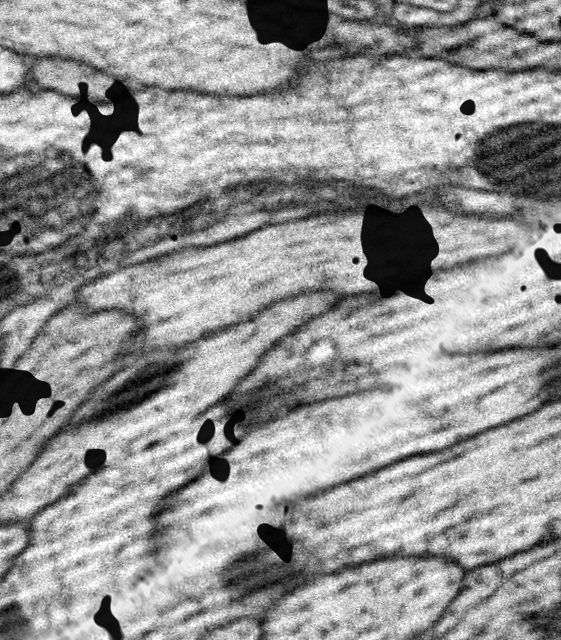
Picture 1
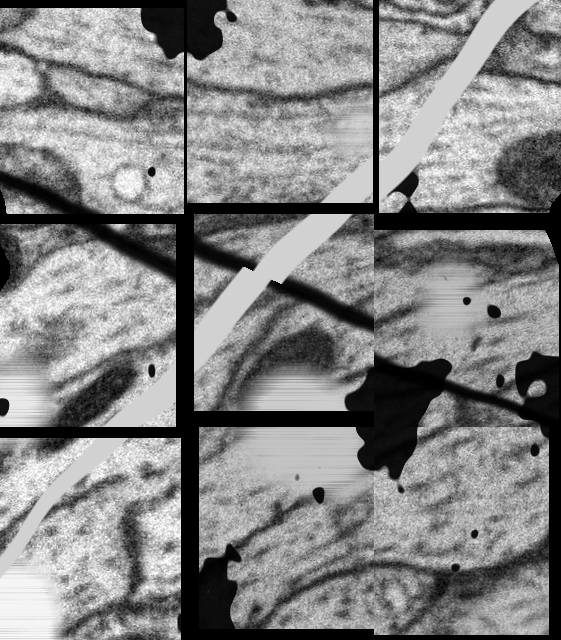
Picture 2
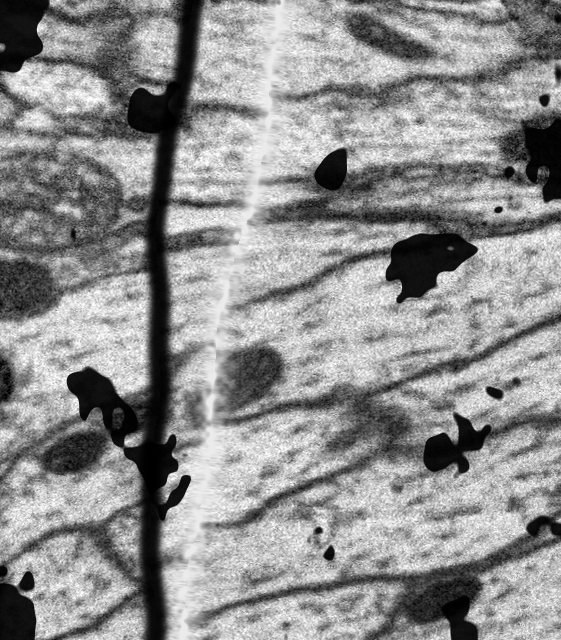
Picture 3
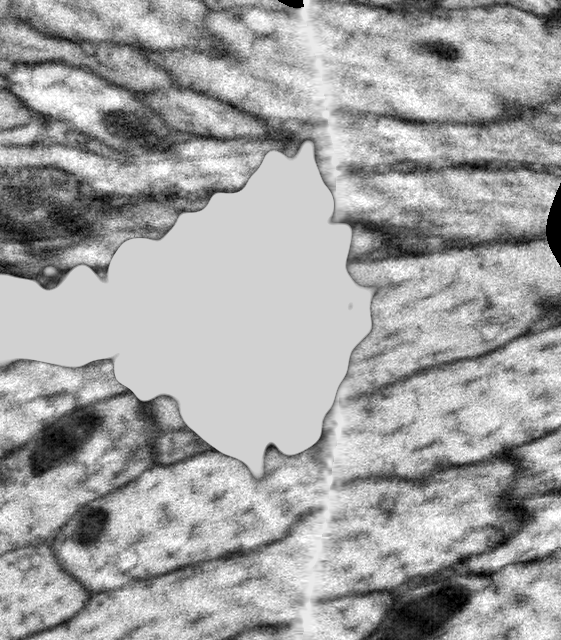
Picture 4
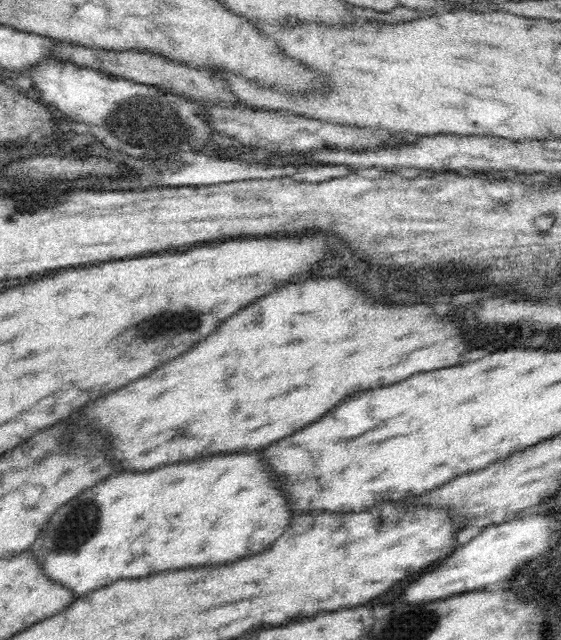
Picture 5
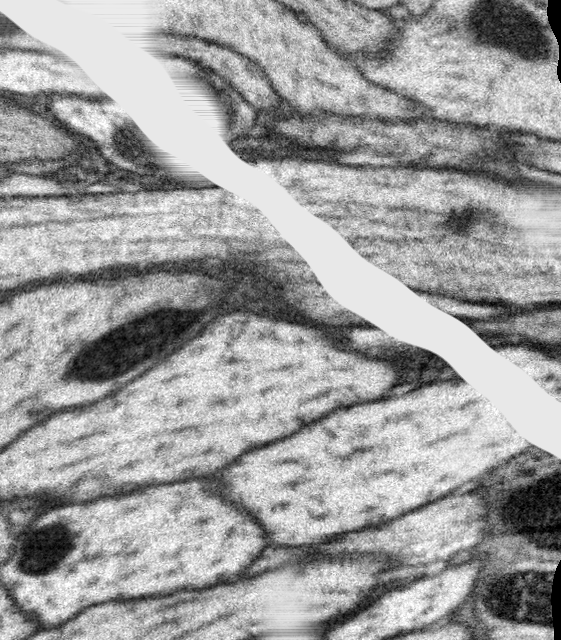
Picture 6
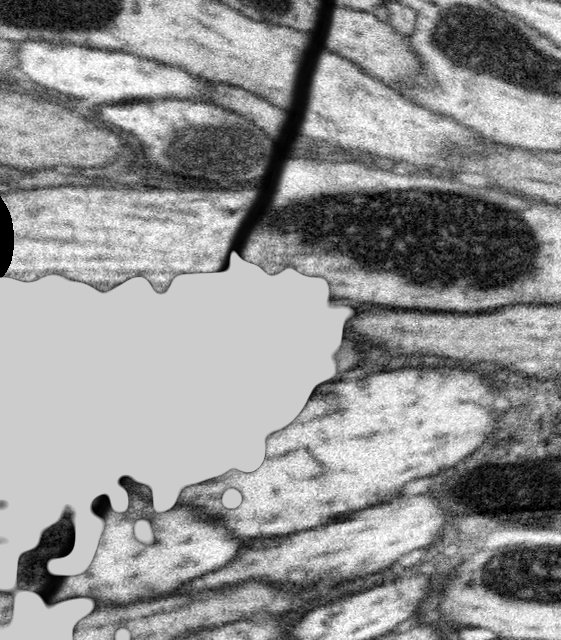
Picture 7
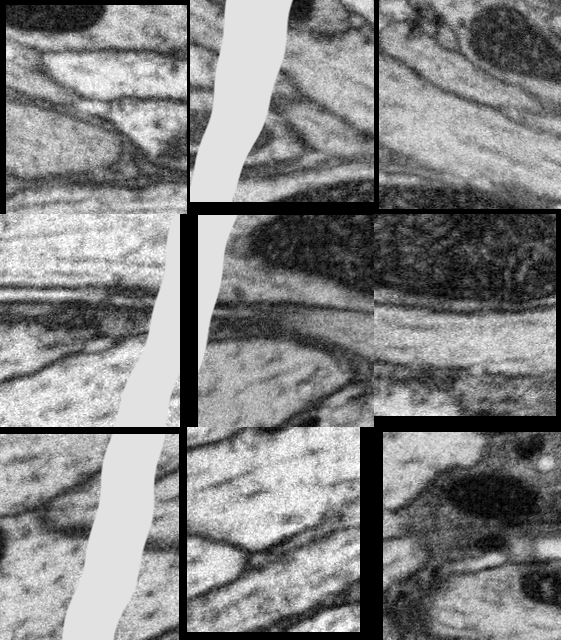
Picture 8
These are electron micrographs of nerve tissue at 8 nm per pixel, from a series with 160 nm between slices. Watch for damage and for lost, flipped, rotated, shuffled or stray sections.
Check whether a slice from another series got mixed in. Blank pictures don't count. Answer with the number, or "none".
none

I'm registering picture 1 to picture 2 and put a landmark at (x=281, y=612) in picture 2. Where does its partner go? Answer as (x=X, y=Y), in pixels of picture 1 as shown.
(x=266, y=616)

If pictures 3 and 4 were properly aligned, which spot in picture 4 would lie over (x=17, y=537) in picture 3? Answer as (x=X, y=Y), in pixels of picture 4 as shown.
(x=0, y=534)

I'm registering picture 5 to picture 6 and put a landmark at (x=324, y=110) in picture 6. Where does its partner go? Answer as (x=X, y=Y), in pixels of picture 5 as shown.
(x=316, y=120)

